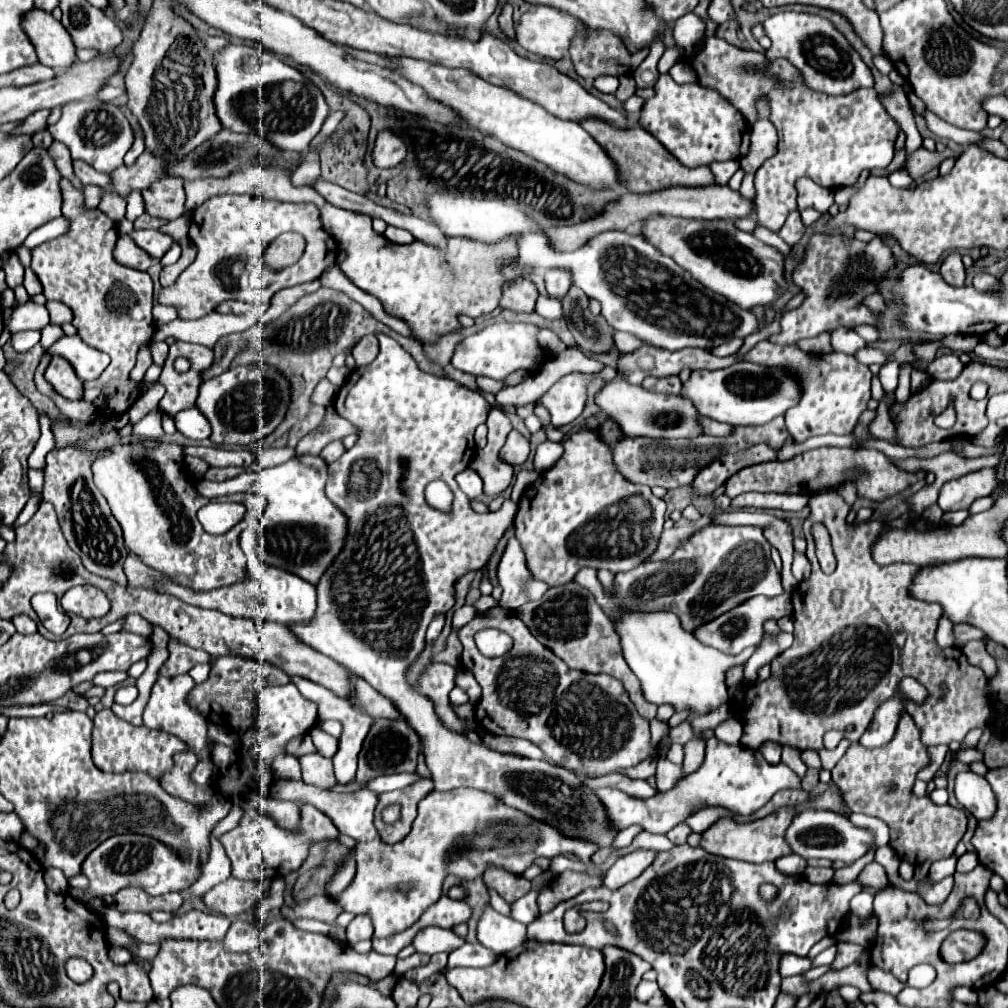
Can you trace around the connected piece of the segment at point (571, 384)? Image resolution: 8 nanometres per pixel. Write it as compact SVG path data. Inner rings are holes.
M604 366L600 372L594 372L594 374L582 374L582 372L566 374L548 392L544 392L538 398L538 404L542 404L550 412L552 426L556 428L566 426L582 414L586 406L588 384L598 378L612 382L616 376L618 374L612 366Z

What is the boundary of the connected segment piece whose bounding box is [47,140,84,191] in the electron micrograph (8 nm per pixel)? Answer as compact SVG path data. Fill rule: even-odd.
M54 140L47 151L48 154L55 160L56 166L61 175L68 178L68 180L74 184L74 187L82 191L84 185L74 174L69 149L63 143Z

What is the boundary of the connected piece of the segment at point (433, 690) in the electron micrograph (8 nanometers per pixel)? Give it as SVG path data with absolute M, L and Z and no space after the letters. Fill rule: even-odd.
M434 662L426 668L422 680L416 684L416 688L426 694L428 698L432 698L432 702L436 704L436 712L440 714L440 718L444 720L446 726L450 726L456 732L464 732L464 726L472 726L476 728L474 720L460 720L452 706L450 706L450 690L456 686L456 668L448 666L444 662Z

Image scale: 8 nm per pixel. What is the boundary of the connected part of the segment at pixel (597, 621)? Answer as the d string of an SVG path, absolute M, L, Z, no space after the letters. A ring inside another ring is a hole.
M568 582L564 586L550 588L540 600L524 604L520 610L516 610L516 616L526 622L528 630L544 644L548 646L556 656L560 656L570 668L582 670L582 672L600 672L610 674L612 678L618 678L624 684L624 690L632 698L638 714L646 718L648 722L656 716L656 706L650 702L644 702L640 682L632 670L628 668L624 656L620 638L616 634L614 624L610 618L602 612L602 608L596 604L590 590L584 590L578 582Z

